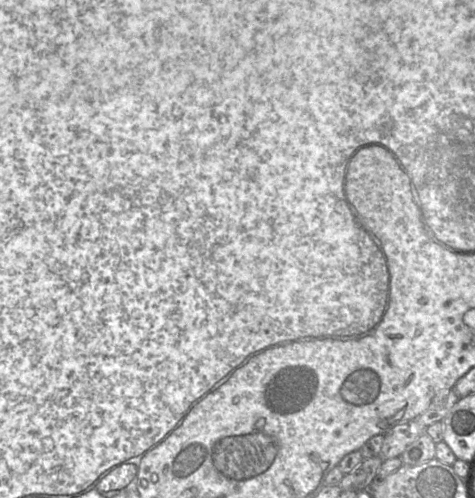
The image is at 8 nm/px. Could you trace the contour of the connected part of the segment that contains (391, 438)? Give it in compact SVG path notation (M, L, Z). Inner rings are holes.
M418 418L394 426L384 434L383 444L378 455L383 461L399 457L406 447L426 432Z

